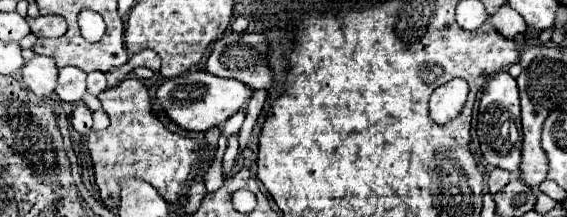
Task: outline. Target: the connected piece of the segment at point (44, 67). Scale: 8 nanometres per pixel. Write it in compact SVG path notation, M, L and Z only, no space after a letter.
M36 55L22 67L22 81L38 97L54 97L54 87L58 83L58 69L54 59Z

